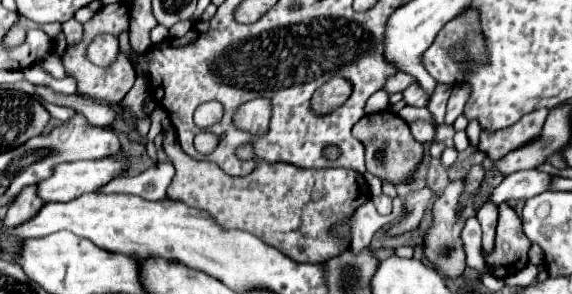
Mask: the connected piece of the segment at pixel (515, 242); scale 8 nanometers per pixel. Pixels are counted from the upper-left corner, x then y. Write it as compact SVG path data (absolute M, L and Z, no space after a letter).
M500 204L498 210L496 246L492 254L486 254L486 264L494 276L506 278L528 264L530 240L522 232L522 220L508 204Z

